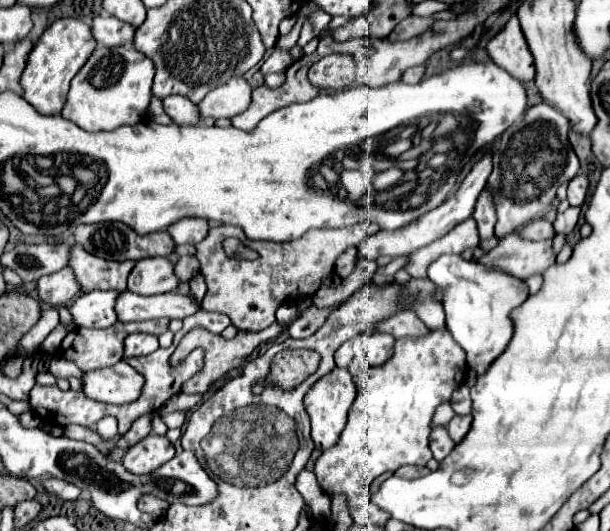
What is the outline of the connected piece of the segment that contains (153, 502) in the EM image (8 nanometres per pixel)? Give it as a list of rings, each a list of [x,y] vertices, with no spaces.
[[[145,495],[141,501],[139,501],[139,511],[147,511],[147,513],[153,513],[153,511],[165,511],[169,505],[163,503],[163,499],[155,499],[153,495]]]

